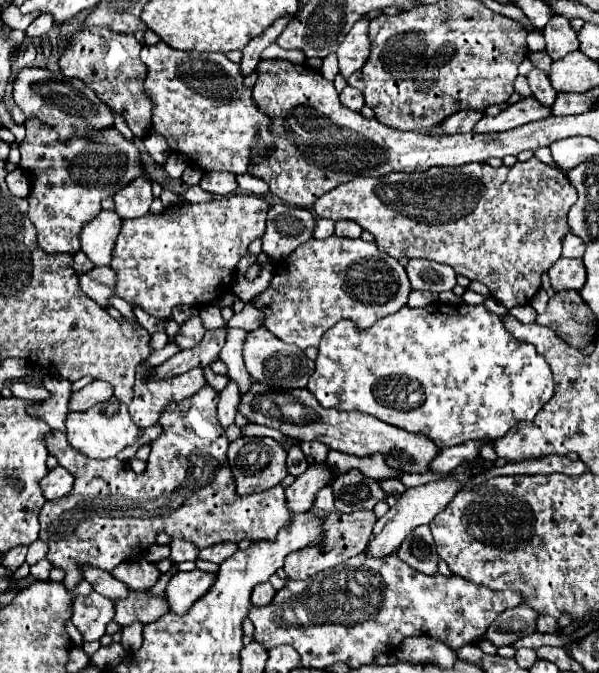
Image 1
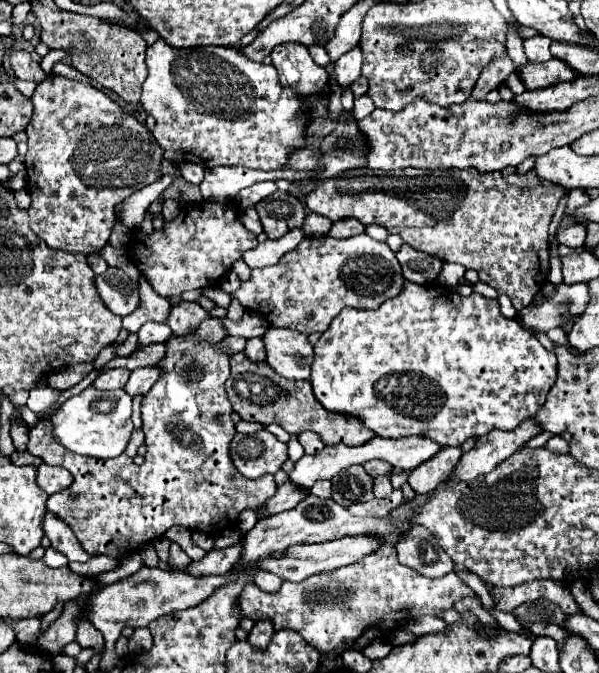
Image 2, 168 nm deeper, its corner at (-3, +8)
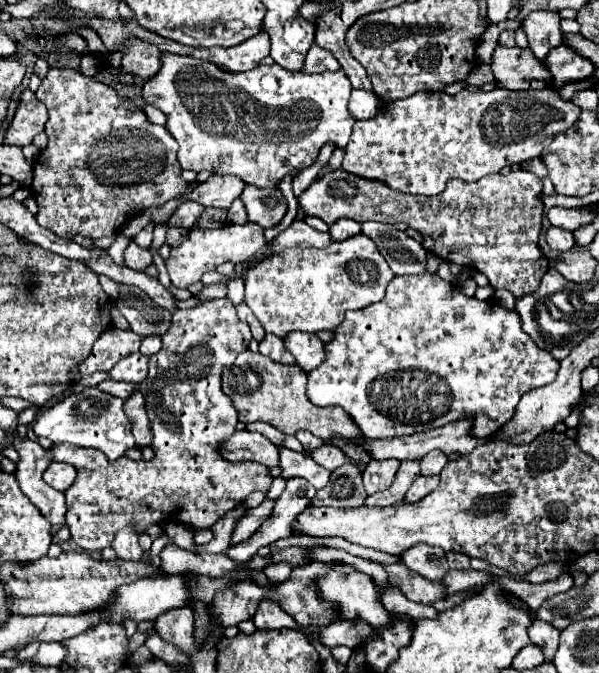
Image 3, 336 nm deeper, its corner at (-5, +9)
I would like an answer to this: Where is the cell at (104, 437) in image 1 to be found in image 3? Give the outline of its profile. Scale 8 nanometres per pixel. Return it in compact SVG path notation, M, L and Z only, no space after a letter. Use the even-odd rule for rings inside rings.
M97 386L83 388L79 394L67 396L53 408L45 410L41 416L37 416L33 432L35 436L45 436L51 442L67 442L81 448L101 450L109 460L121 458L129 448L135 446L131 420L123 410L123 400L97 390Z

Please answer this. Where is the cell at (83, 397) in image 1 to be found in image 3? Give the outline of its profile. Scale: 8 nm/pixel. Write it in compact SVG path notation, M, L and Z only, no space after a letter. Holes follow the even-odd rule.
M141 352L129 354L119 364L115 364L109 370L111 380L123 380L123 382L143 382L147 374L147 356Z

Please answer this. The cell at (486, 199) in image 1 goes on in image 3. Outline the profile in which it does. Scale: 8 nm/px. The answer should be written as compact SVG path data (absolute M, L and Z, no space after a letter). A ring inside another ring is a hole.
M333 170L325 176L317 178L301 196L299 206L307 216L317 216L327 224L337 222L339 218L351 218L357 222L383 222L383 224L407 224L409 228L417 230L423 236L423 248L433 256L453 262L471 270L485 274L495 290L505 288L515 294L515 298L523 298L527 294L537 292L537 286L543 274L549 270L549 260L539 248L539 232L541 232L541 218L543 218L543 184L539 178L523 170L513 170L507 176L493 174L485 176L479 182L465 182L465 180L449 180L445 190L437 196L415 196L407 192L399 192L389 188L387 184L377 180L367 180L363 176Z

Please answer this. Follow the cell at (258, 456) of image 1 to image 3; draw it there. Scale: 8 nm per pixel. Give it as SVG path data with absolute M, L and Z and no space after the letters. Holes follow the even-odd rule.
M237 430L229 440L223 442L221 454L229 462L259 462L267 468L279 464L279 446L275 446L269 438L249 430Z

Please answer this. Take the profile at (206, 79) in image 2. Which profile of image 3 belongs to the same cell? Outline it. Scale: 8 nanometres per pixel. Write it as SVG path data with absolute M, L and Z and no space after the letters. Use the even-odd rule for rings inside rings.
M161 52L161 68L157 70L157 74L153 74L153 78L149 78L143 84L141 96L147 104L159 108L165 116L167 116L167 130L171 132L171 136L177 140L179 144L179 164L183 170L209 170L213 174L235 174L239 178L243 178L247 184L253 184L257 188L267 188L267 186L275 186L287 172L291 170L303 170L307 166L313 164L313 160L317 158L319 150L323 144L333 142L337 146L345 146L349 142L349 134L351 128L355 124L355 118L349 114L347 104L349 104L349 96L351 96L351 82L345 74L345 70L337 70L337 72L321 72L321 74L303 74L303 72L287 72L285 68L281 68L279 64L273 66L255 66L253 70L247 72L229 72L209 60L199 60L193 56L179 56L179 54L169 54L169 52Z

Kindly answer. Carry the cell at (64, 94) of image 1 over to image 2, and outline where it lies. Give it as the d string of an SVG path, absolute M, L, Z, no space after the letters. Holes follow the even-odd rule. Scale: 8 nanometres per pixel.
M13 51L9 63L11 63L11 67L13 67L17 79L25 79L25 81L41 83L41 81L45 81L45 79L51 77L51 75L47 75L47 73L39 67L37 61L31 59L29 51Z

